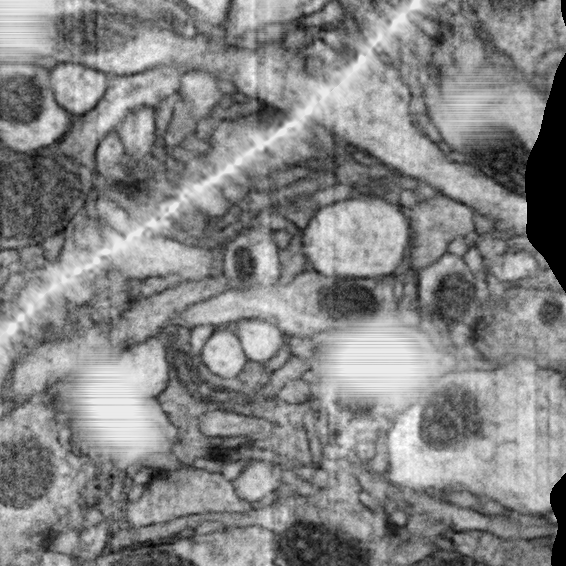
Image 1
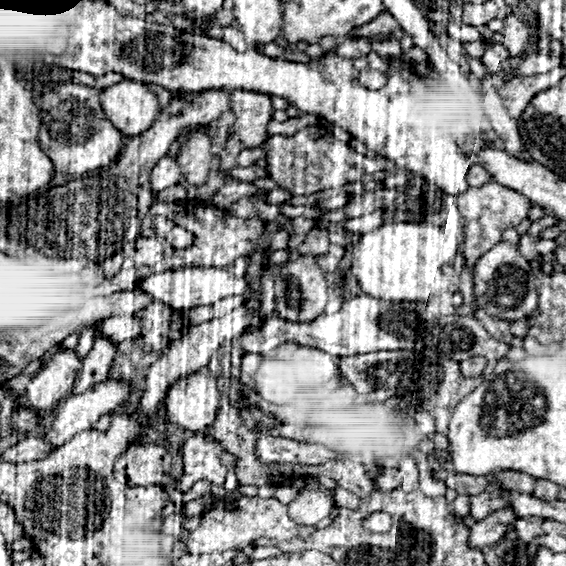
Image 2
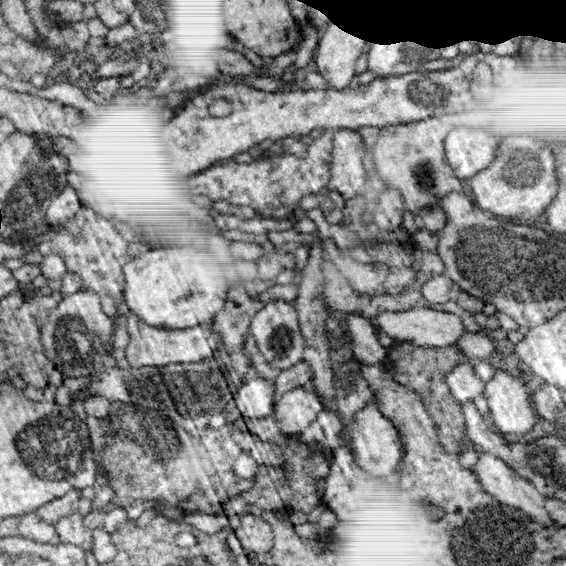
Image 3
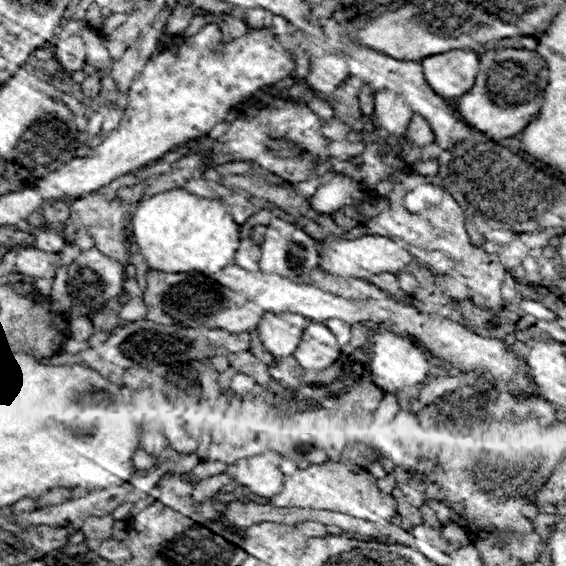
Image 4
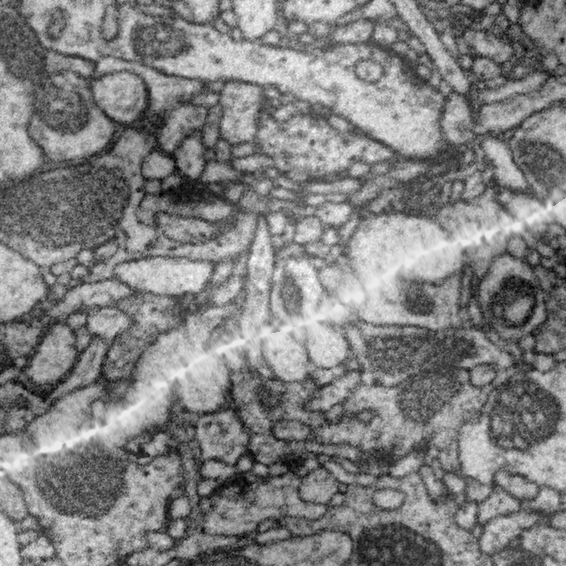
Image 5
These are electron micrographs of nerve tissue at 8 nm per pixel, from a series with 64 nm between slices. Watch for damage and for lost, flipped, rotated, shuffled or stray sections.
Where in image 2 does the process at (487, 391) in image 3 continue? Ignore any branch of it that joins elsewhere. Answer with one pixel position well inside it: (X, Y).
(53, 383)

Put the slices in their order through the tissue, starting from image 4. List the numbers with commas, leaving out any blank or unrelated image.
4, 1, 2, 5, 3

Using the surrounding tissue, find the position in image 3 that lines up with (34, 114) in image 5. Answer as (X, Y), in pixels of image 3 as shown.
(551, 176)

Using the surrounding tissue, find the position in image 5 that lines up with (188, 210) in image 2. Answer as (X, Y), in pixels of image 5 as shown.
(182, 198)

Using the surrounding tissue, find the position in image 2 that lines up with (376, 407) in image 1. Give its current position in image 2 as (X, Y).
(435, 397)

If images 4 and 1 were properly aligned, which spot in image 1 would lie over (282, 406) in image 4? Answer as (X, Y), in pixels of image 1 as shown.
(258, 410)

